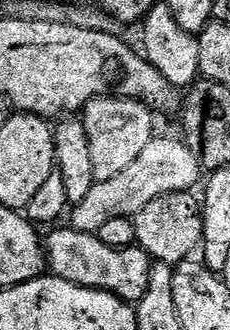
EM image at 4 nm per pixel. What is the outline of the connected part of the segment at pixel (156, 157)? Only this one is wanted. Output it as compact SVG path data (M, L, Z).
M152 138L149 144L145 144L141 156L137 156L137 160L133 160L133 164L125 168L125 172L113 176L113 180L96 182L86 193L85 200L75 204L70 211L70 229L80 230L86 234L98 234L108 220L131 218L139 214L141 208L145 208L145 204L161 196L194 191L194 186L199 182L199 174L201 175L199 158L193 156L186 141L176 138Z

